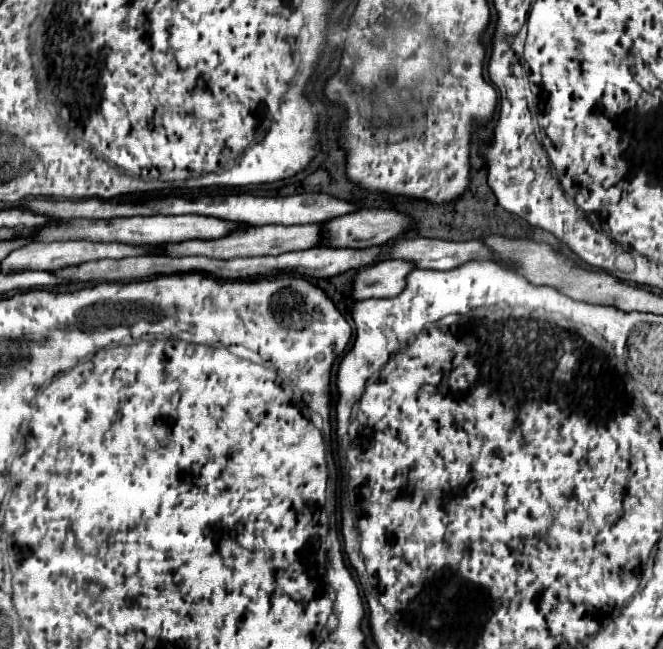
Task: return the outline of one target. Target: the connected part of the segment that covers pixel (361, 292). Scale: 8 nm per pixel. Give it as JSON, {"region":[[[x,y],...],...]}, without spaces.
{"region":[[[381,261],[377,265],[365,267],[353,279],[351,295],[357,299],[391,299],[405,289],[407,275],[413,271],[411,261]]]}

